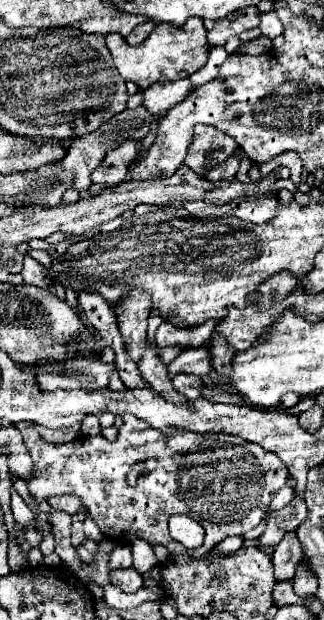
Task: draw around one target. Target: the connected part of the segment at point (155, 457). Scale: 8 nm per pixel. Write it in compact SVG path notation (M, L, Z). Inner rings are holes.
M129 413L123 415L115 443L109 443L103 435L95 435L55 445L47 443L35 427L27 427L21 433L35 461L35 477L27 487L37 503L51 495L77 495L87 503L89 517L99 525L105 539L127 543L145 539L151 545L165 545L175 555L189 553L193 559L207 555L225 537L245 535L255 529L269 501L289 477L287 467L275 453L267 453L259 445L231 445L223 433L173 433L167 437L137 417L129 417ZM125 447L129 457L125 455L123 459ZM137 461L143 463L143 469L135 487L131 487L127 485L127 475ZM175 513L187 513L203 525L205 543L201 547L185 549L169 537L167 523Z

